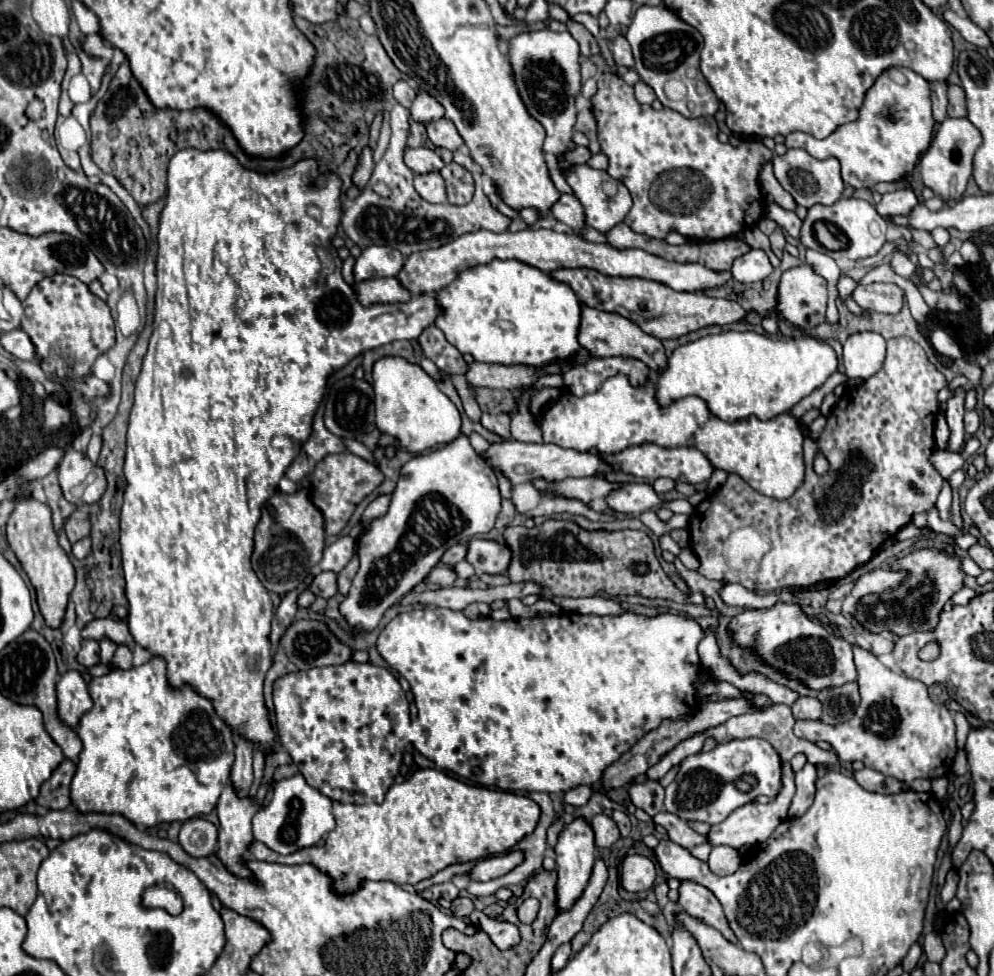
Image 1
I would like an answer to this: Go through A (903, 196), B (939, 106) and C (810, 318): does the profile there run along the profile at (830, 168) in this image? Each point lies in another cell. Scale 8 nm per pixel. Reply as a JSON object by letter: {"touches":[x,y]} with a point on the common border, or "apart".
{"A":"apart","B":"apart","C":"apart"}

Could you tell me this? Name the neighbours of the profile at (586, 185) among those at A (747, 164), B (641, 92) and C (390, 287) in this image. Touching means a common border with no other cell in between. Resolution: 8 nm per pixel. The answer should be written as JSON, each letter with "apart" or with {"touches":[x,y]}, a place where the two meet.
{"A":{"touches":[630,196]},"B":"apart","C":"apart"}

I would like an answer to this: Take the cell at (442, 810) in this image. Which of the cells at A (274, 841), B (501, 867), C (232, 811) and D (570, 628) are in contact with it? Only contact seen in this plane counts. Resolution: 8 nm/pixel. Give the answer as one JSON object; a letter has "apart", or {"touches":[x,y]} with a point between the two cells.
{"A":{"touches":[285,854]},"B":{"touches":[493,855]},"C":{"touches":[247,848]},"D":{"touches":[500,789]}}

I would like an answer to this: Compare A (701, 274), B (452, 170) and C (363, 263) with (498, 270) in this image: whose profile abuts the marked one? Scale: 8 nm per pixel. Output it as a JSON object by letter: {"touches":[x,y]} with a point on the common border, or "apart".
{"A":{"touches":[489,262]},"B":"apart","C":"apart"}

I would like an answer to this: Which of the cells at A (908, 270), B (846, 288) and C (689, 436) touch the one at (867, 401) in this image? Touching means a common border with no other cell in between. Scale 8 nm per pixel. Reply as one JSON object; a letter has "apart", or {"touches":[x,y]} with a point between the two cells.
{"A":"apart","B":"apart","C":{"touches":[773,496]}}

